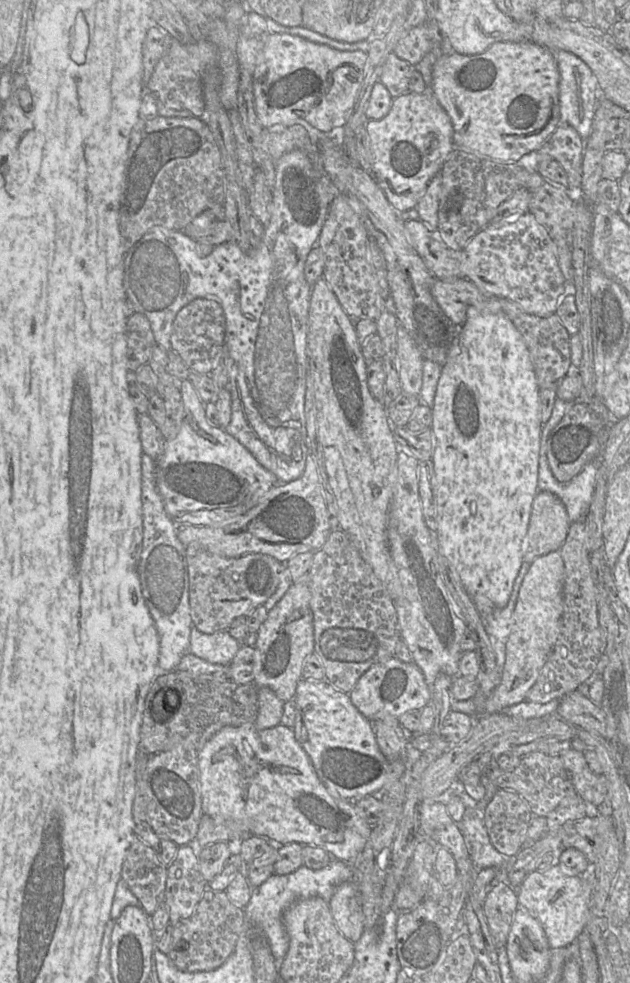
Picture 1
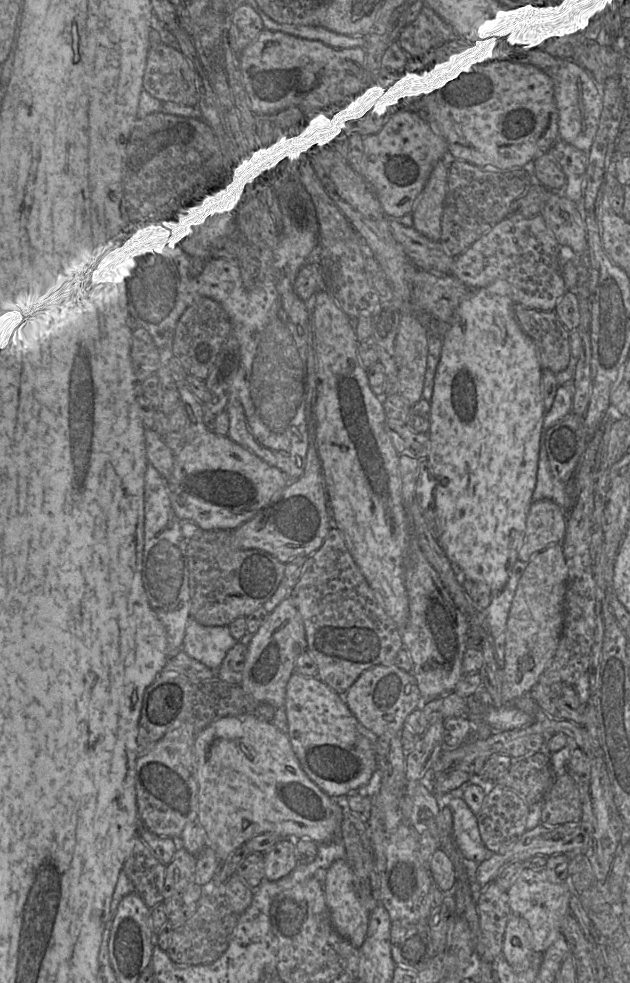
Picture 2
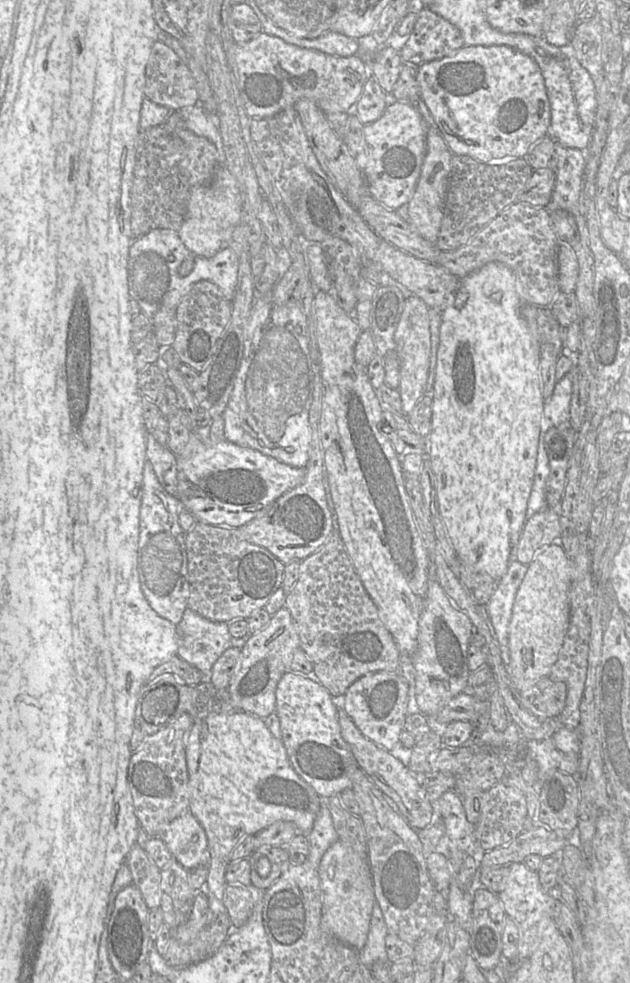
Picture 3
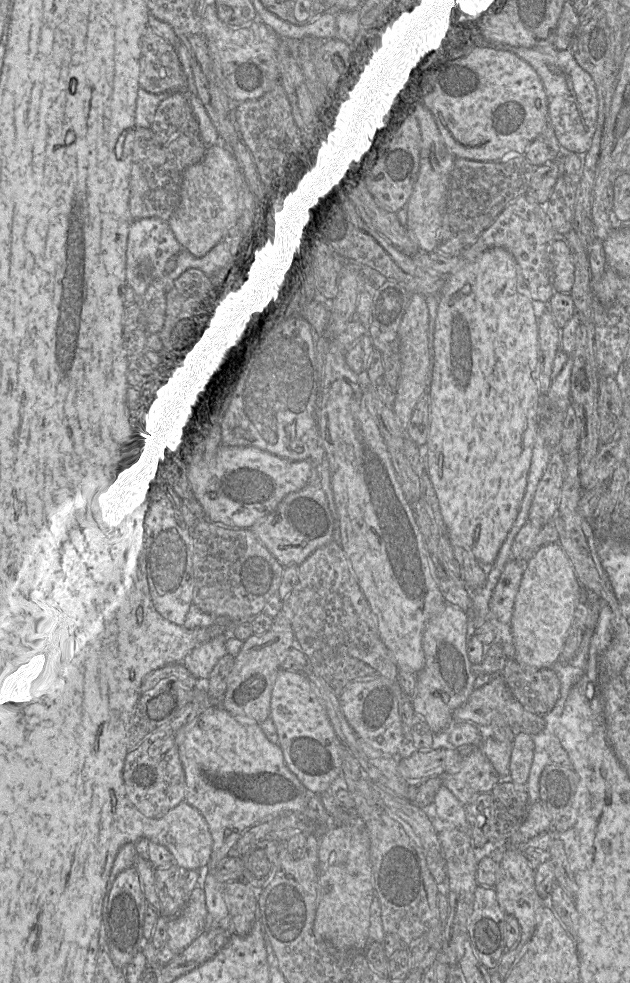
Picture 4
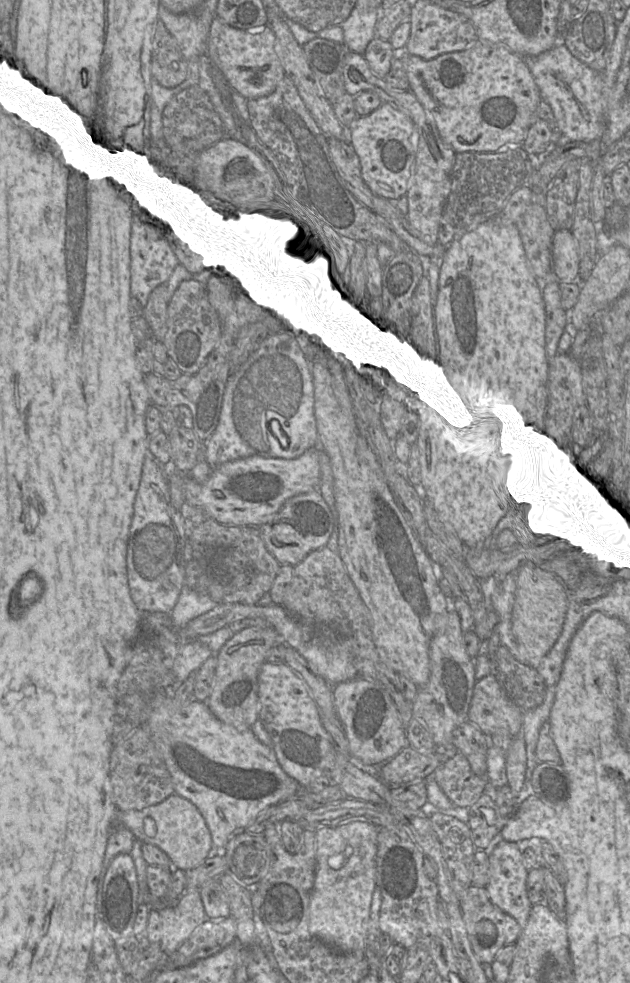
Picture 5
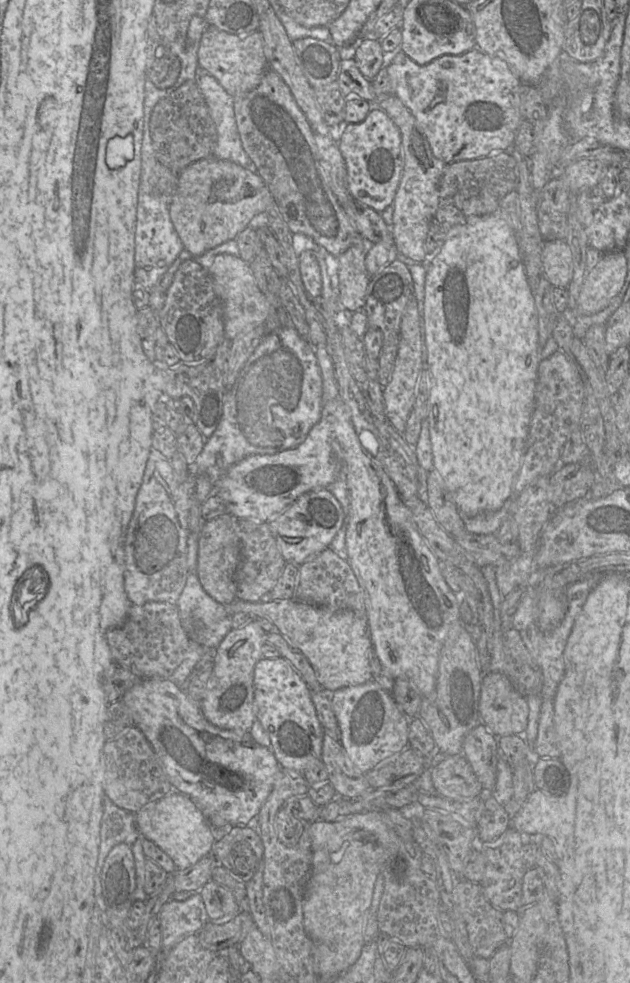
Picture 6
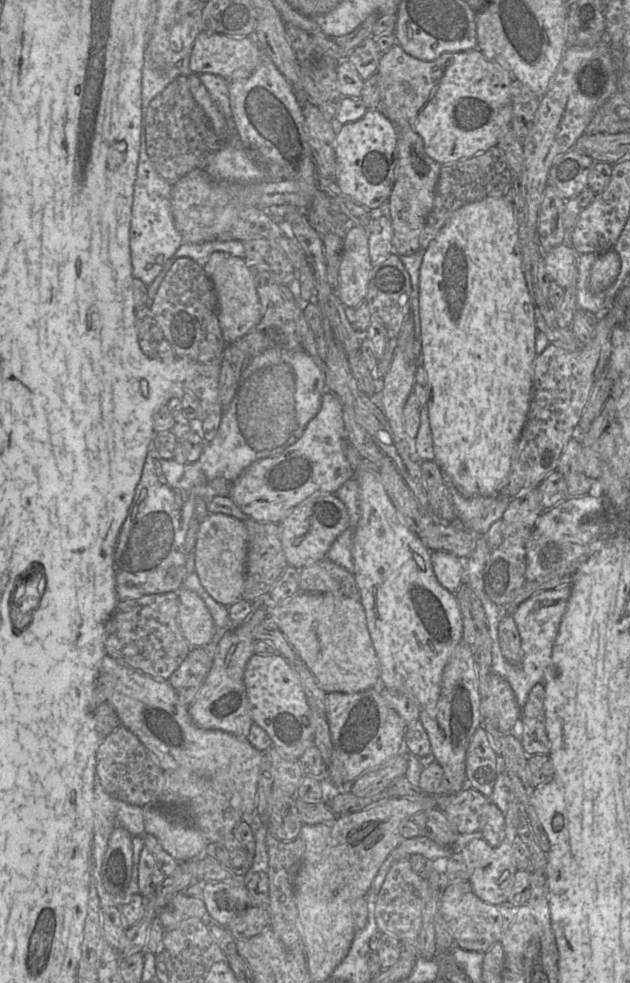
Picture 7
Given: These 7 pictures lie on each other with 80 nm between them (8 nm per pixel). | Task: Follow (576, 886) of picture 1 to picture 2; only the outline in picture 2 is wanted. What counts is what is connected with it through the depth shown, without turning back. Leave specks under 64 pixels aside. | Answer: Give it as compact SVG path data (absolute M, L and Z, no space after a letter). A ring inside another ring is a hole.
M524 868L511 887L506 891L508 902L513 914L524 918L532 931L531 950L545 952L559 937L562 918L570 912L569 901L571 892L568 885L548 881L545 869L534 870Z

